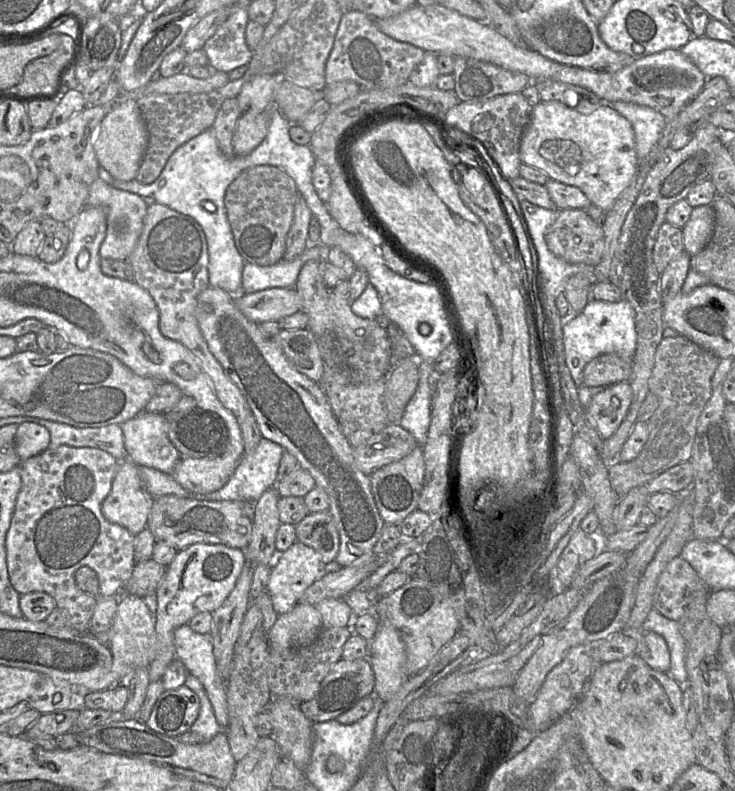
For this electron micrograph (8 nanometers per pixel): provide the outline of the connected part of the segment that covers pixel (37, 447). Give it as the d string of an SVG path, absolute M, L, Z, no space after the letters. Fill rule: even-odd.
M22 423L15 435L15 450L21 461L45 451L49 447L50 433L42 425Z

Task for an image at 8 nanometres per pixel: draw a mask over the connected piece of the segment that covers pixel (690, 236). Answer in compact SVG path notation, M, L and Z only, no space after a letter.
M711 205L693 208L688 222L682 228L684 251L691 257L700 253L710 242L715 227Z

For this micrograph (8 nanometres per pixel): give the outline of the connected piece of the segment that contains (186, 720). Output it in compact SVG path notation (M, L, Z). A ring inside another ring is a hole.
M186 685L165 690L145 722L152 730L170 737L190 731L200 712L198 695Z

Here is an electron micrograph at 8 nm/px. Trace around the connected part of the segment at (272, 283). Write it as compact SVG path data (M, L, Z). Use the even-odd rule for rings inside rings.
M316 244L292 261L281 259L270 266L260 266L246 262L242 271L242 293L254 293L268 288L295 287L302 267L310 260L325 259L326 247Z

